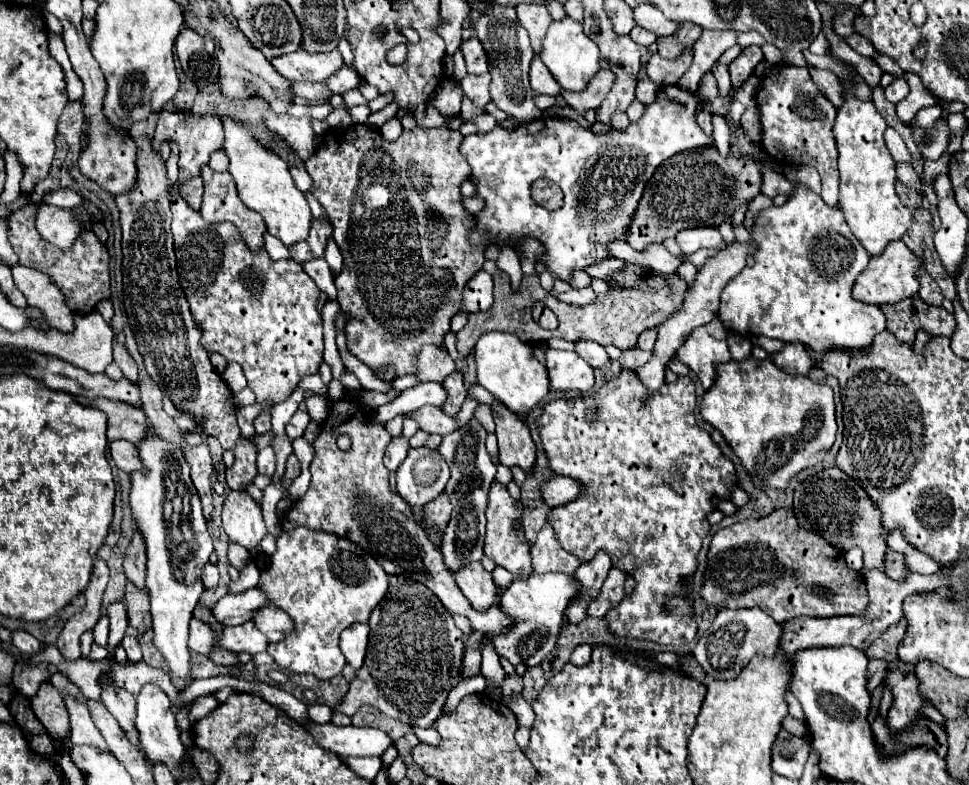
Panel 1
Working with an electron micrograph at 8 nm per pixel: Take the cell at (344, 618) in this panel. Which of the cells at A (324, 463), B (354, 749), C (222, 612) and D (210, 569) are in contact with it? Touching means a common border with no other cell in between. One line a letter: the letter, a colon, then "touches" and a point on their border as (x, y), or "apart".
A: touches (343, 536)
B: apart
C: touches (263, 593)
D: apart

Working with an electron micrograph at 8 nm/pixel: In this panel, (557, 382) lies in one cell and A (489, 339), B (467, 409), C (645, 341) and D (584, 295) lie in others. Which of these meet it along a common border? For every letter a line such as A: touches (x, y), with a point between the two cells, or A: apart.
A: touches (547, 374)
B: apart
C: apart
D: apart

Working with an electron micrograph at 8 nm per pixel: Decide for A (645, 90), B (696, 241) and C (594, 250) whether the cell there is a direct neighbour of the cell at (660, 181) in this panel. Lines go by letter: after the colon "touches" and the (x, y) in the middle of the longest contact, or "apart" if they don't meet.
A: apart
B: touches (695, 227)
C: touches (652, 176)

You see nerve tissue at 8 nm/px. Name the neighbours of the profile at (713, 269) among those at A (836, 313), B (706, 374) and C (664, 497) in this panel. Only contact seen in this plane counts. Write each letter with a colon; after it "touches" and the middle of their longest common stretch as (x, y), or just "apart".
A: touches (724, 288)
B: touches (692, 331)
C: touches (645, 385)

